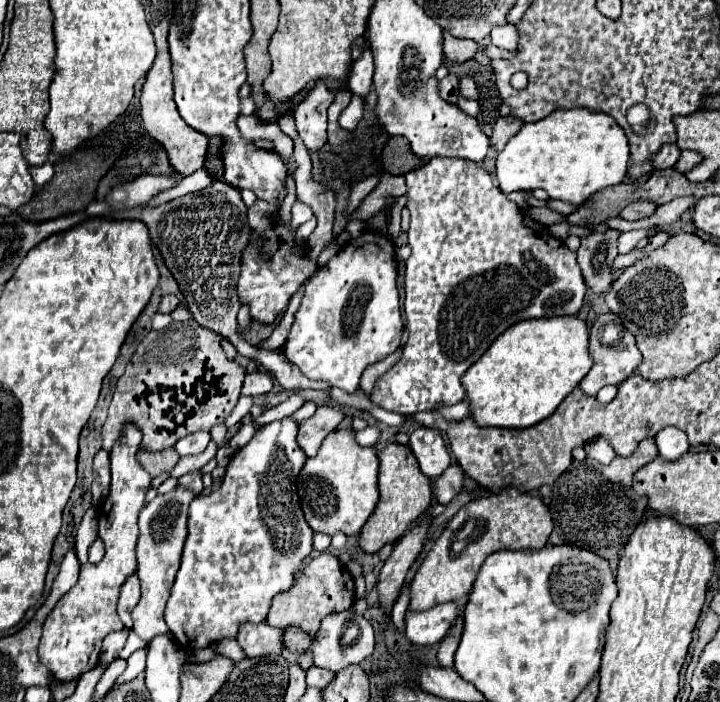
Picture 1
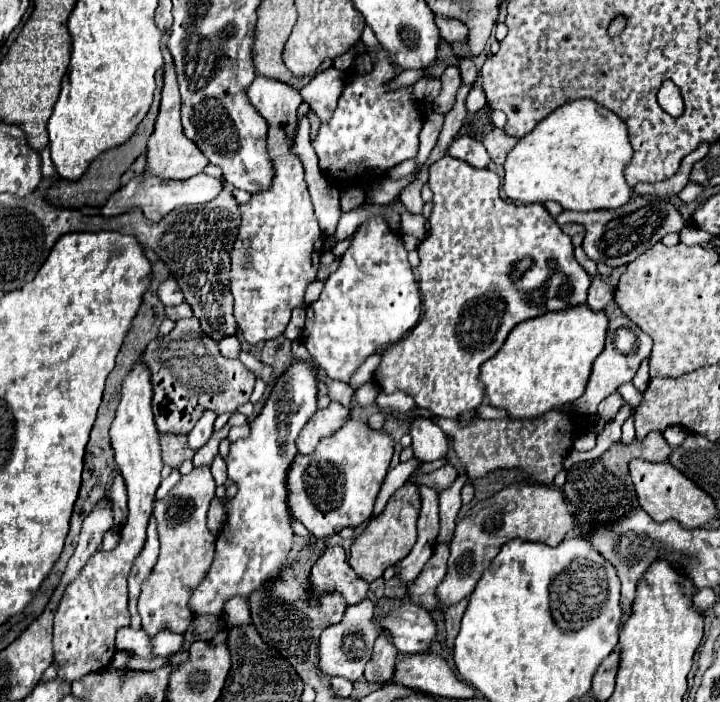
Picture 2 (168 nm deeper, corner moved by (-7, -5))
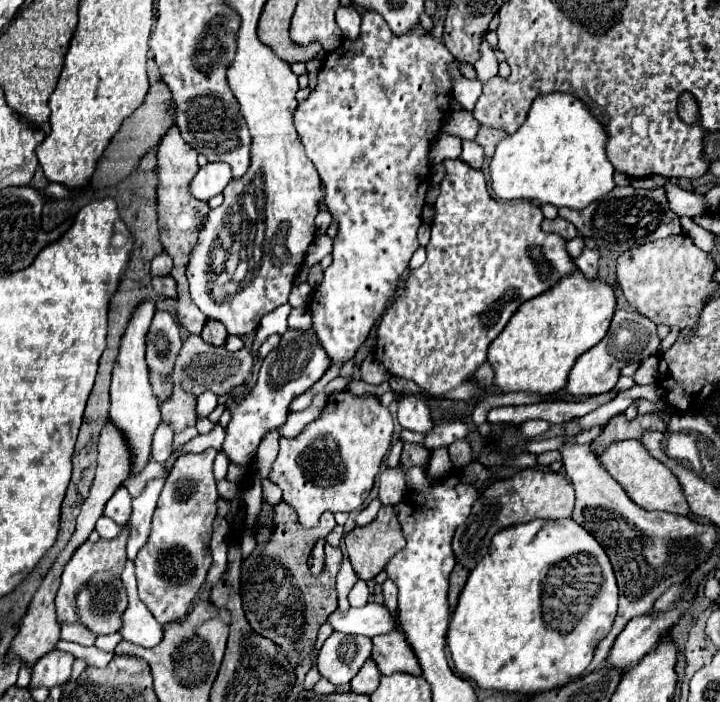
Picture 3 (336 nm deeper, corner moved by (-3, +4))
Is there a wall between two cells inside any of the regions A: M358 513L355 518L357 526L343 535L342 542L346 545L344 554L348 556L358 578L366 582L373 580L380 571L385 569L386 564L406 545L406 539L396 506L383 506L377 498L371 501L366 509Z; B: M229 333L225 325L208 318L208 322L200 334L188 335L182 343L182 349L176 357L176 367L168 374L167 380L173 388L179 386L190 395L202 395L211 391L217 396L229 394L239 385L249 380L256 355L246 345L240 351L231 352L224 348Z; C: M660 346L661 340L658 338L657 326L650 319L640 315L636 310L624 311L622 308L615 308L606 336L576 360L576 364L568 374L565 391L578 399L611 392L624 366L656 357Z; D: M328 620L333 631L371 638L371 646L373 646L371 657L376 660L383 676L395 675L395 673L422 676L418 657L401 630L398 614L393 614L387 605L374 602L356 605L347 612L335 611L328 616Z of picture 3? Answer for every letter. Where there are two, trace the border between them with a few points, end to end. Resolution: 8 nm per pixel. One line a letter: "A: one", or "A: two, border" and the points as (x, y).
A: two, border (383, 506), (369, 522), (357, 526)
B: two, border (199, 335), (211, 344), (223, 346)
C: one
D: two, border (400, 630), (391, 630), (371, 638)

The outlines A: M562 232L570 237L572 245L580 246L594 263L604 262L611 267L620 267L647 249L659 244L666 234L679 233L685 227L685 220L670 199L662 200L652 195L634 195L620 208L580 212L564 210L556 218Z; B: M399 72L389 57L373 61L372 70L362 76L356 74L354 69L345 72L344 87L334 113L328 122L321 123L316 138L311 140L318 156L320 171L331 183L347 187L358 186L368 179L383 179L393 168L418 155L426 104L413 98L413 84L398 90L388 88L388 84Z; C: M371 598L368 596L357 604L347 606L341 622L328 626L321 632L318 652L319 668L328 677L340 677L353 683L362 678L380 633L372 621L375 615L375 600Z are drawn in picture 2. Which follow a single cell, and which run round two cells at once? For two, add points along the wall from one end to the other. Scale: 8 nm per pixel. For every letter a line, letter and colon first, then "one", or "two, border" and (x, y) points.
A: two, border (561, 227), (569, 222), (579, 223), (584, 231), (582, 244)
B: one
C: one

